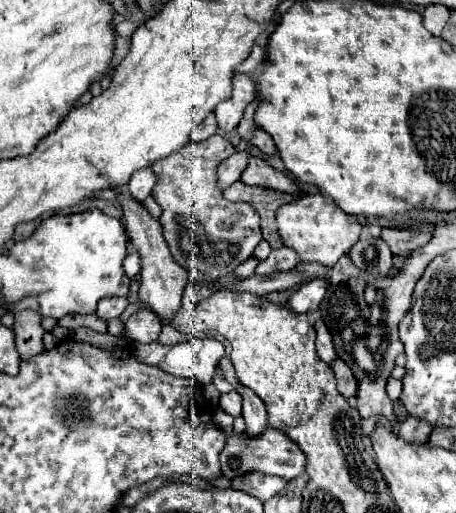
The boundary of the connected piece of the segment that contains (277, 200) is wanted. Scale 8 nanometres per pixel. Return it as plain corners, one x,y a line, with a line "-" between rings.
233,184
225,190
225,200
231,202
247,202
251,204
257,214
261,216
261,230
263,230
263,238
271,244
271,248
281,248
283,240
277,232
277,224
275,224
275,210
281,204
287,204
291,200
297,200
303,192
299,194
287,194
287,192
277,192
277,190
269,190
269,188
255,188
255,186
243,186
243,184

